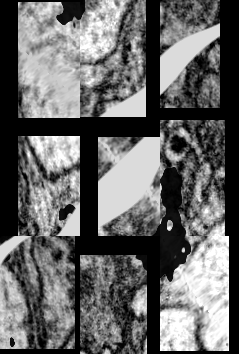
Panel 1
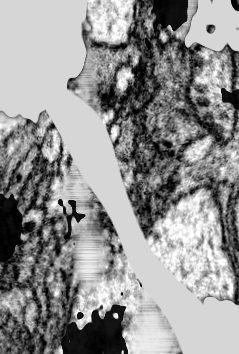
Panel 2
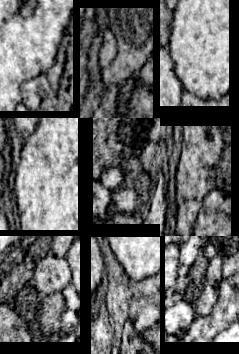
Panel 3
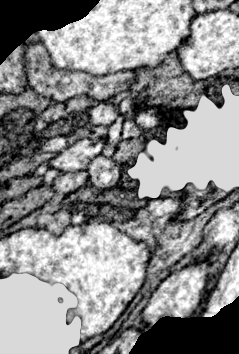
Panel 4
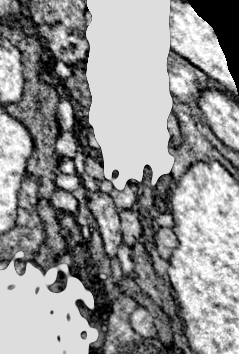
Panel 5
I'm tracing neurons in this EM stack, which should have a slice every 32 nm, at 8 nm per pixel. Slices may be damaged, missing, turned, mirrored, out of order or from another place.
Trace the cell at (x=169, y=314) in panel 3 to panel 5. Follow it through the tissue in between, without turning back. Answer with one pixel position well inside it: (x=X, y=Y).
(x=62, y=199)

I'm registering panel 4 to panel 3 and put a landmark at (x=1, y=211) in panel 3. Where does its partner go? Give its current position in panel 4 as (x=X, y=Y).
(x=140, y=320)

